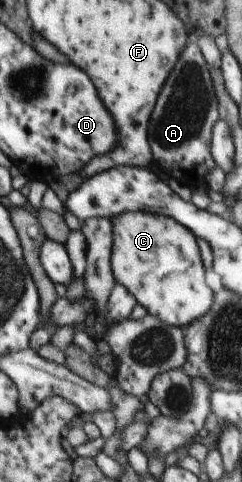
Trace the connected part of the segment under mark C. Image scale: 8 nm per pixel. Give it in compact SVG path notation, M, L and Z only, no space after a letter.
M127 211L110 218L112 222L111 266L116 282L125 286L143 305L149 315L160 318L166 325L186 328L188 324L209 312L214 292L205 281L205 267L197 237L178 220L167 215L145 211Z

